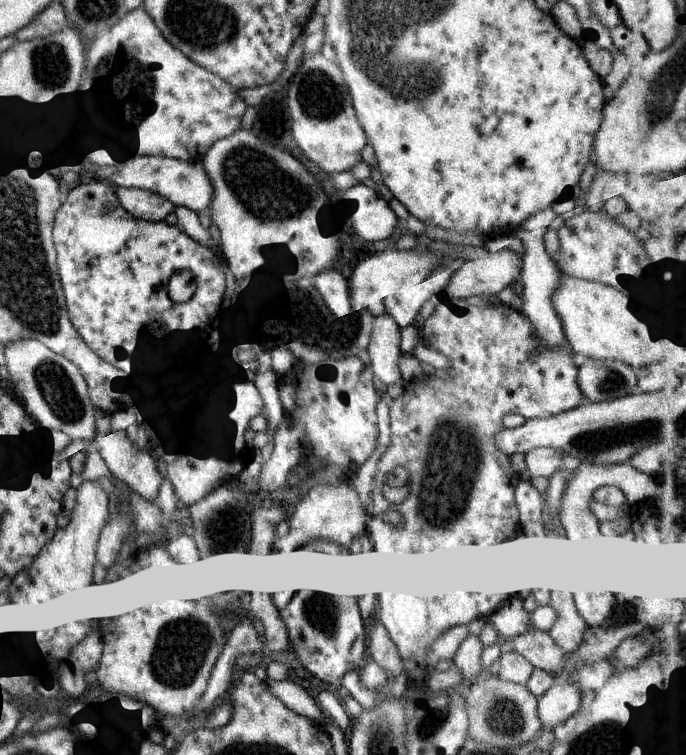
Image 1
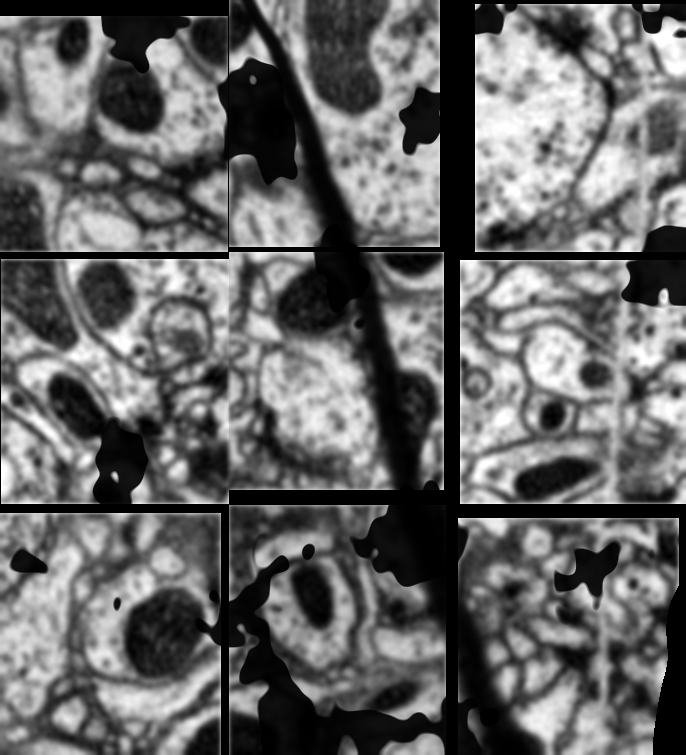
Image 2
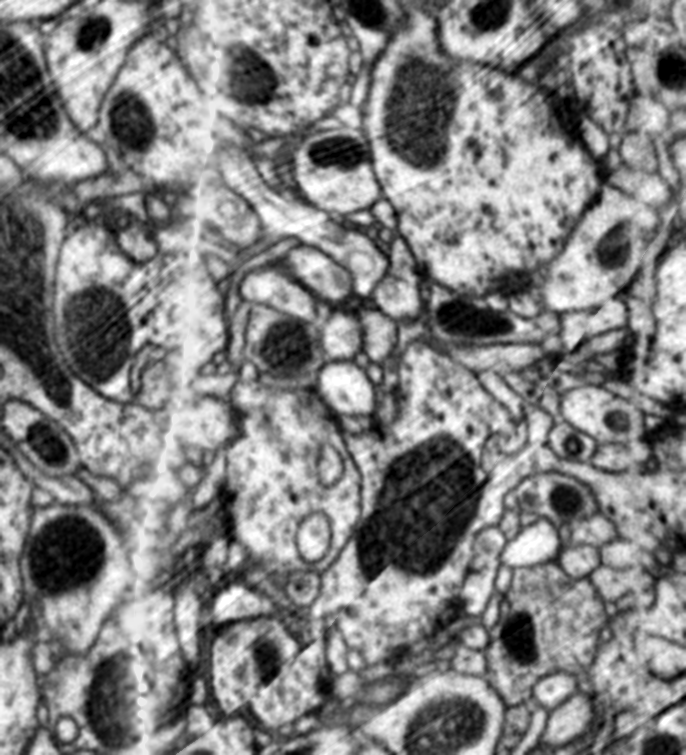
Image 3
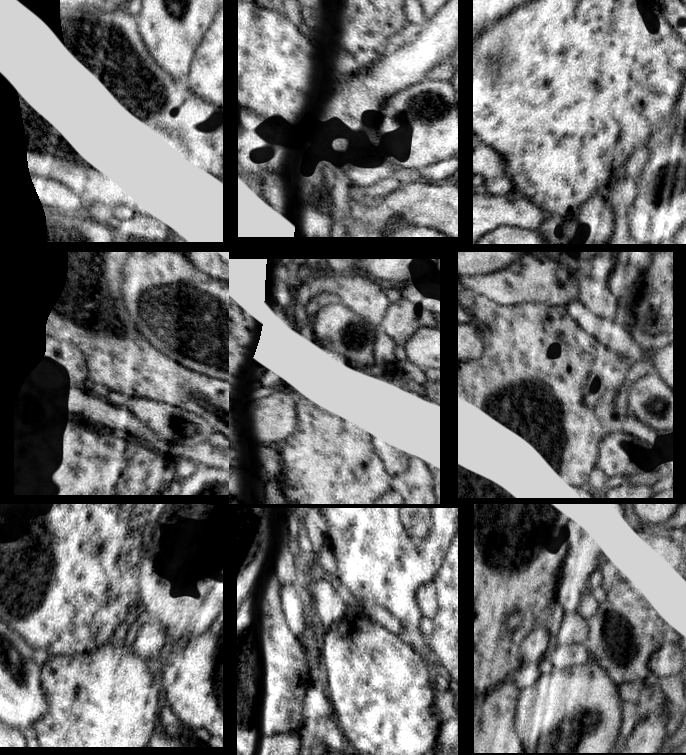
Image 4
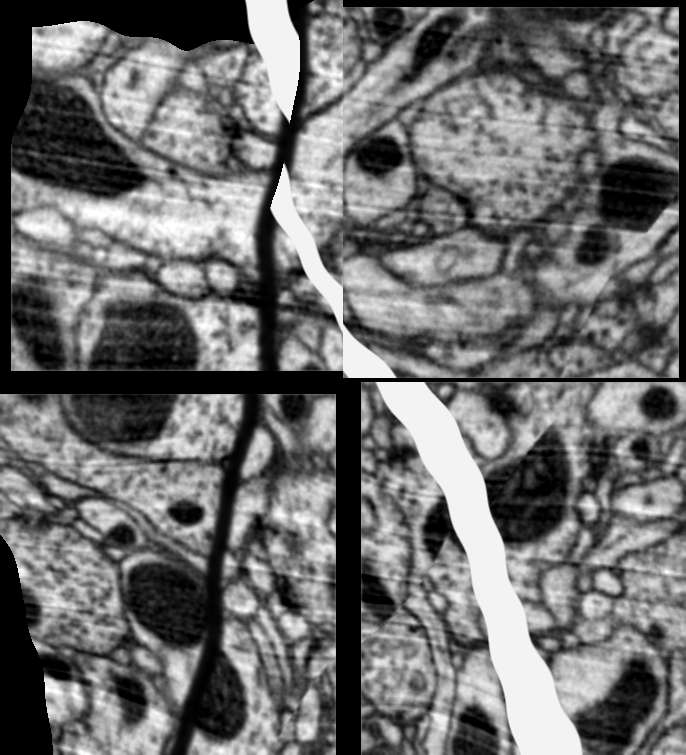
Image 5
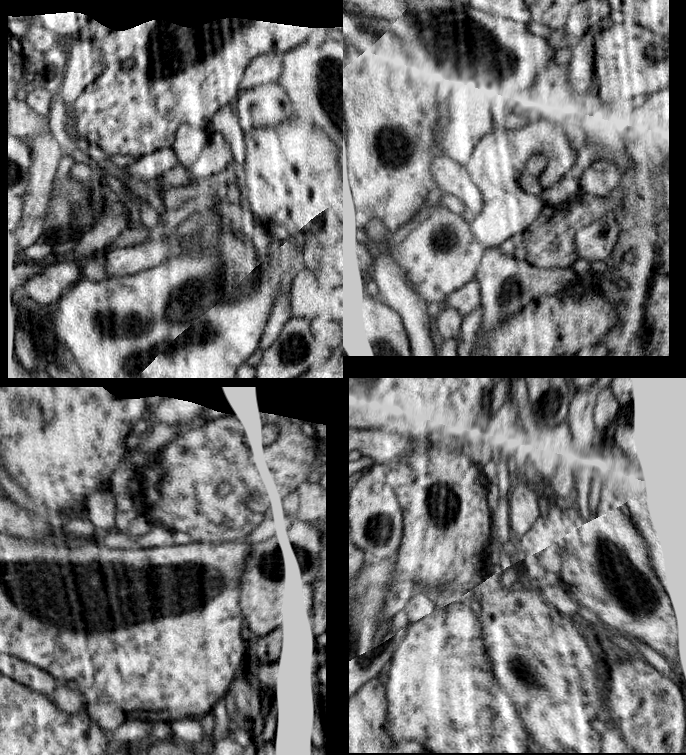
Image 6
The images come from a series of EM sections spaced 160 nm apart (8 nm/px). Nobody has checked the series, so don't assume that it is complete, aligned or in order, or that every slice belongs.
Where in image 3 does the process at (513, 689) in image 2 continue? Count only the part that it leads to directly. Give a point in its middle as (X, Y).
(551, 692)

